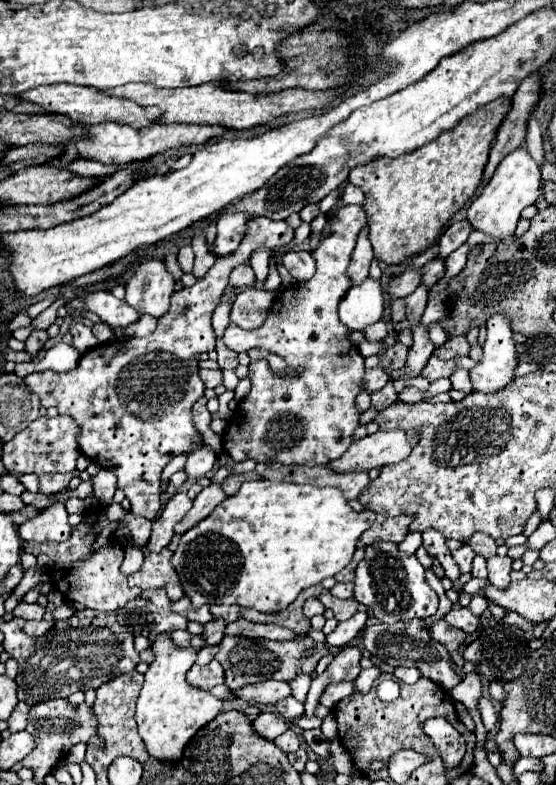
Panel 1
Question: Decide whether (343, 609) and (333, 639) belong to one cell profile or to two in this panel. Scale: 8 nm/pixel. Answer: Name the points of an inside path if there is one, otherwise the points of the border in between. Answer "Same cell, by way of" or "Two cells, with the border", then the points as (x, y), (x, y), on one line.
Two cells, with the border (339, 621), (348, 620), (348, 618), (351, 618), (354, 614), (356, 614), (356, 612), (366, 610)

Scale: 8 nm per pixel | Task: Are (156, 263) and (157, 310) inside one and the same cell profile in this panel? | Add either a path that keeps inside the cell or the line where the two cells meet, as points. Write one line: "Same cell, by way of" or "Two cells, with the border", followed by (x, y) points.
Same cell, by way of (149, 292), (151, 304)

